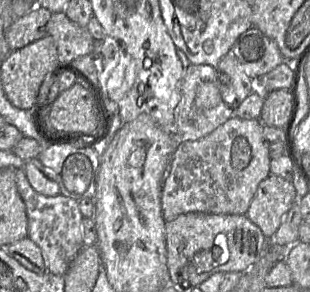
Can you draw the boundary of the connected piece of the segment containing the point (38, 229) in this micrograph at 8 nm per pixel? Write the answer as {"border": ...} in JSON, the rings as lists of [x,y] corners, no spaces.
{"border":[[[23,168],[16,169],[16,185],[25,207],[28,219],[28,238],[41,249],[47,272],[64,276],[70,264],[83,249],[83,215],[79,201],[63,196],[45,196],[30,185]]]}

